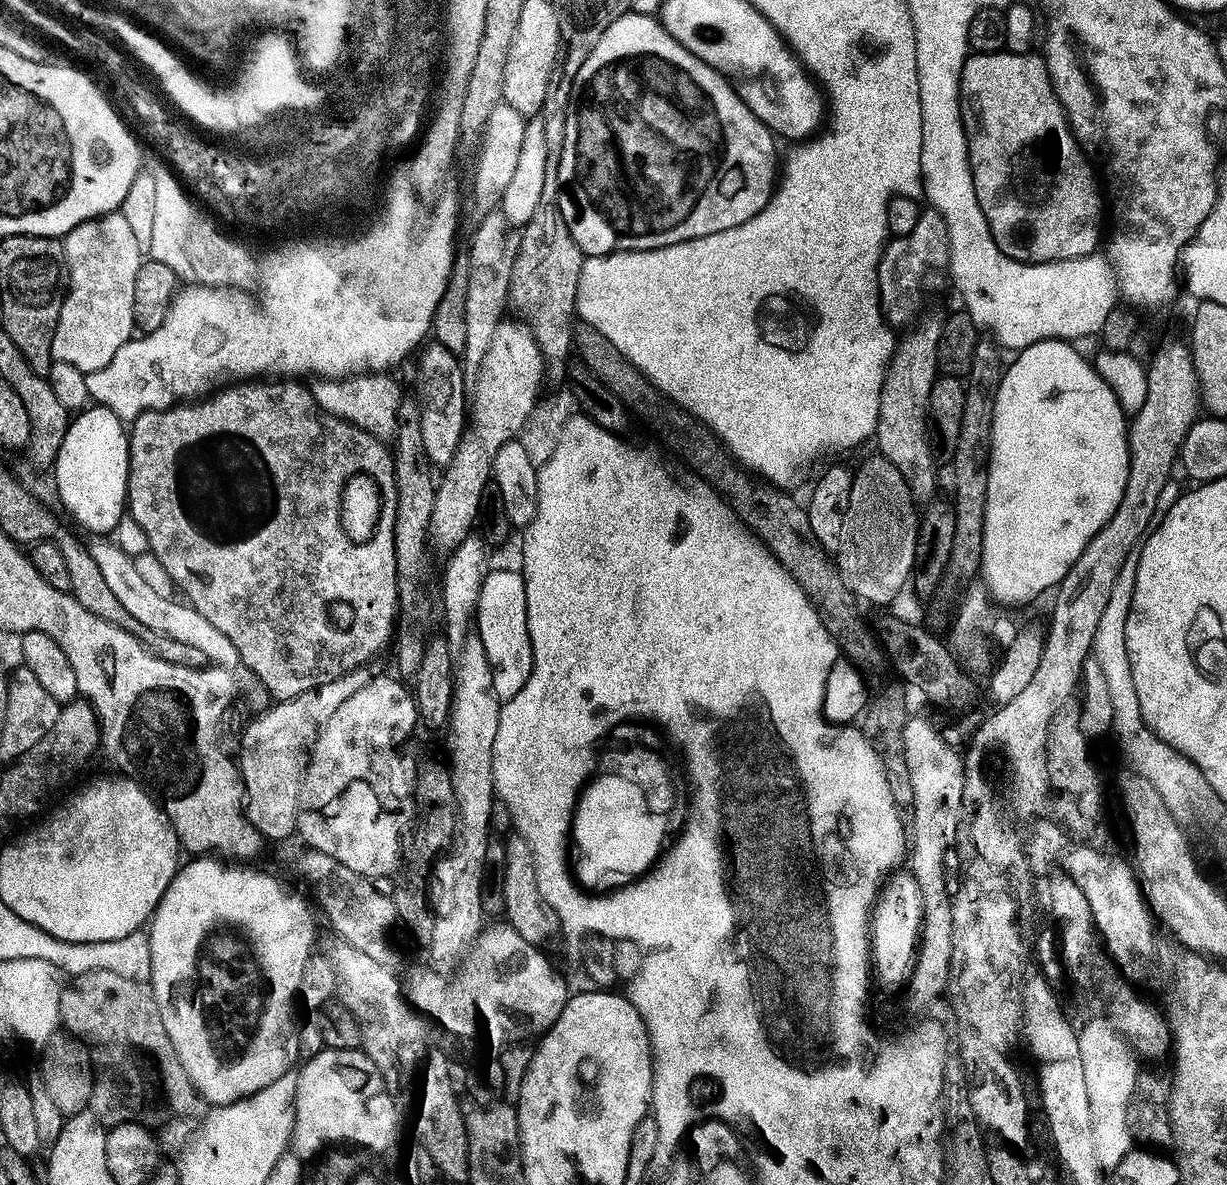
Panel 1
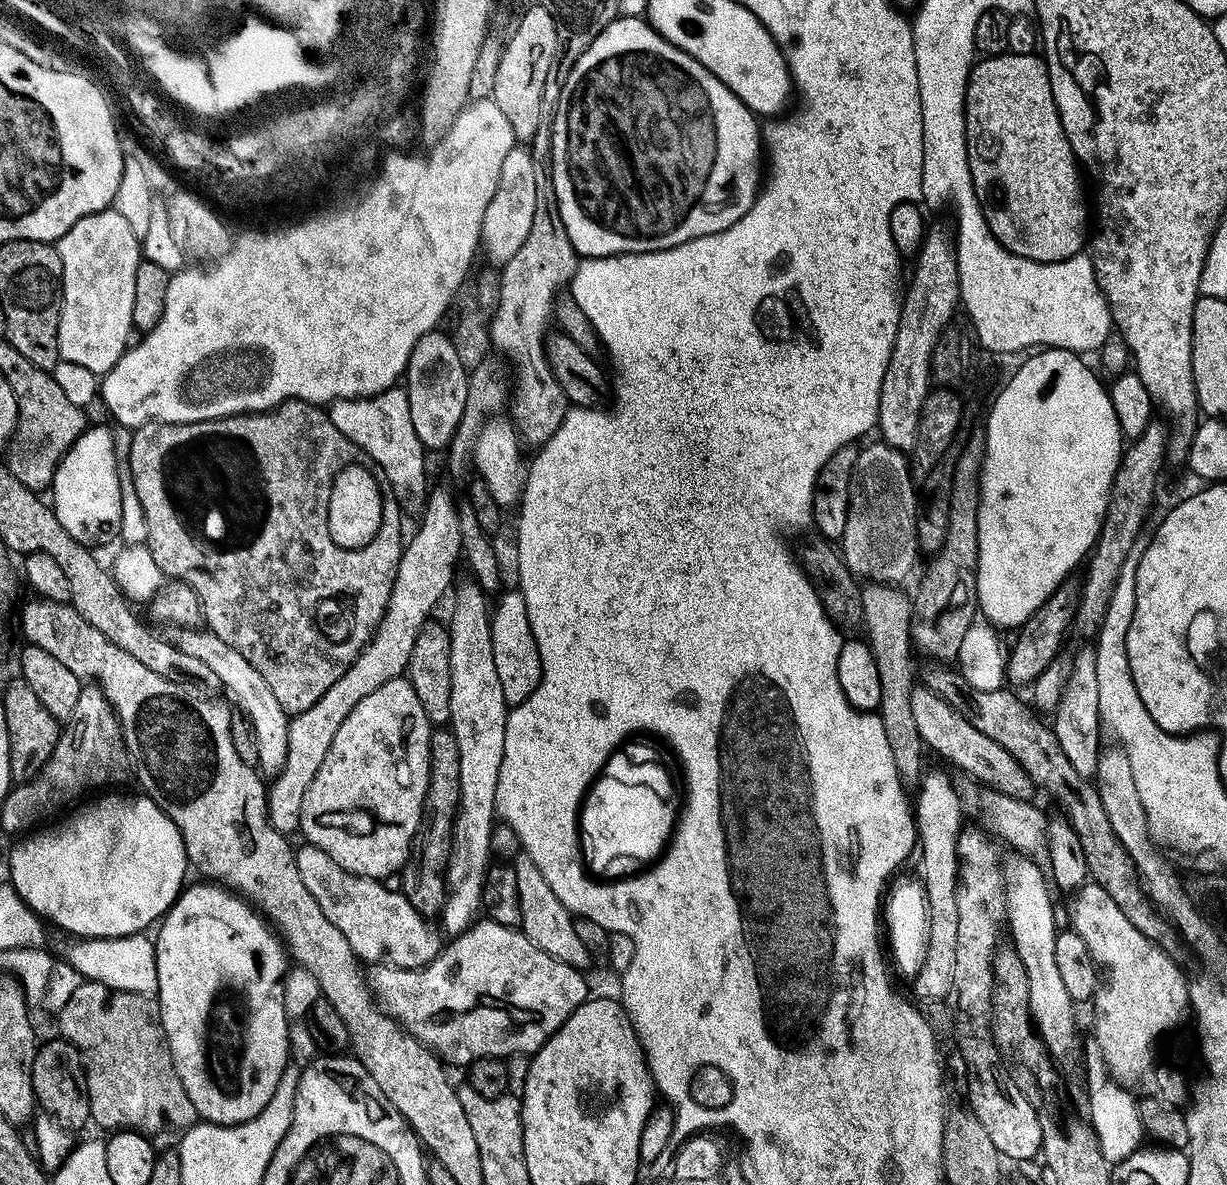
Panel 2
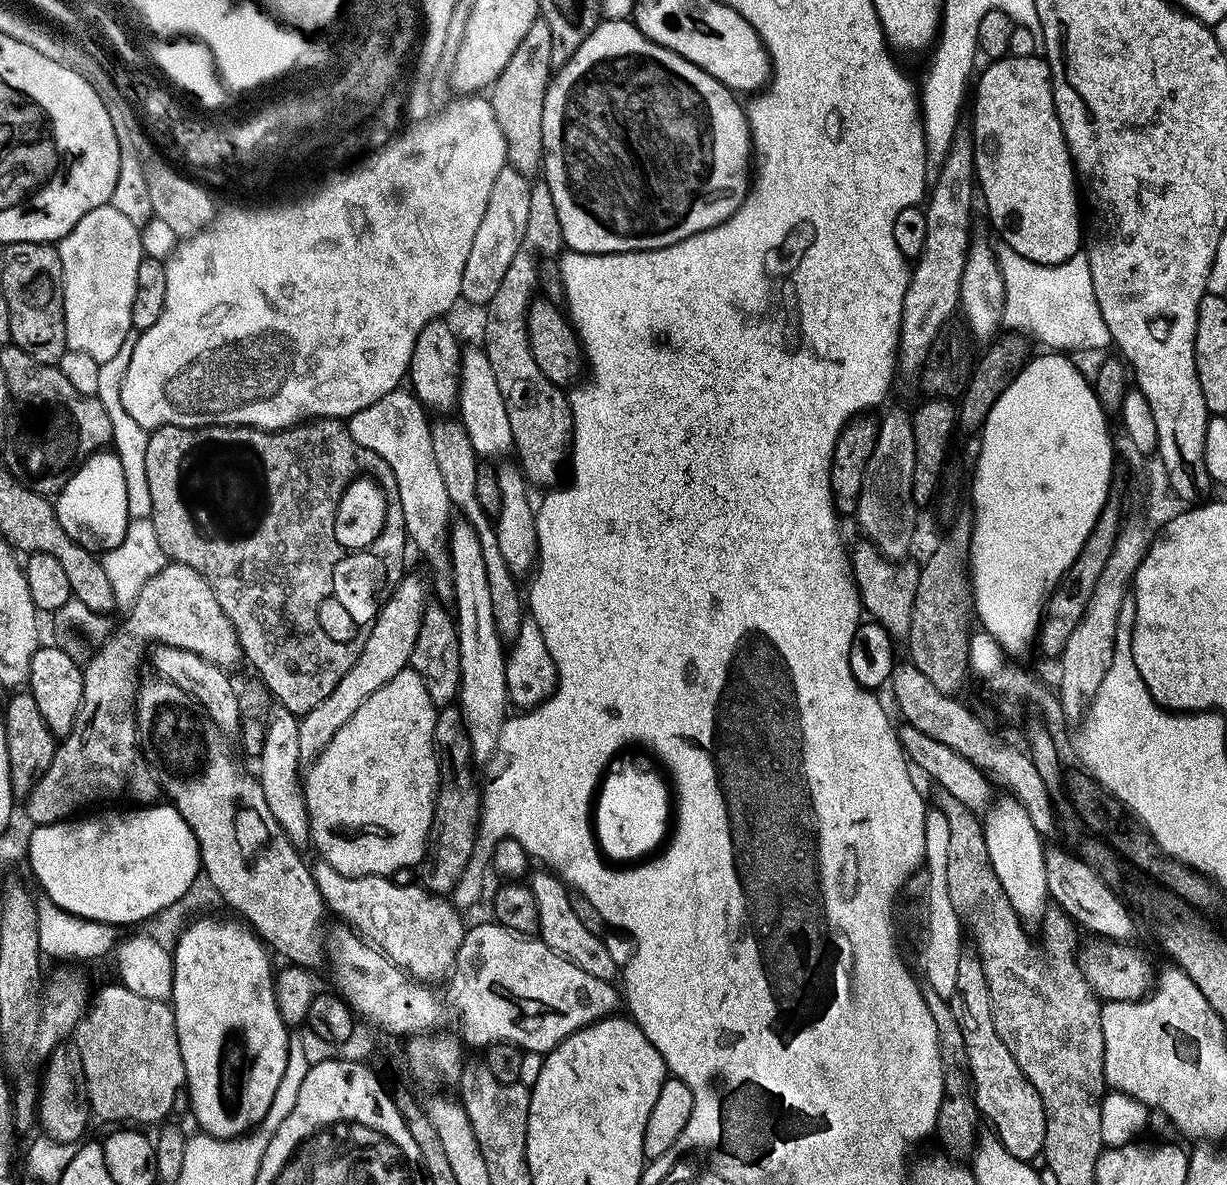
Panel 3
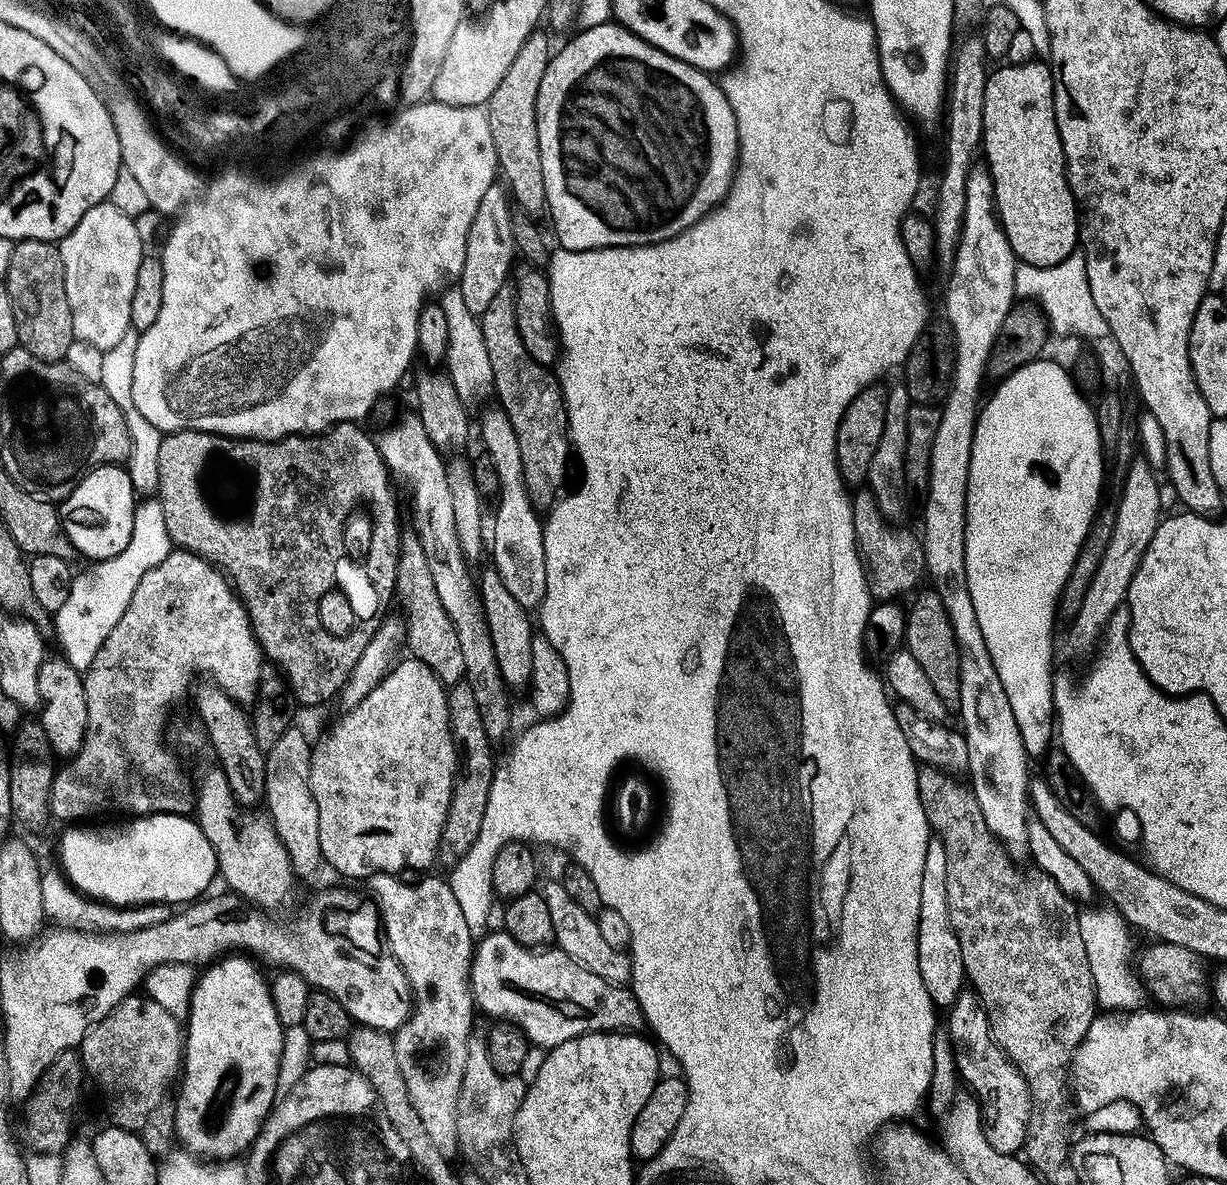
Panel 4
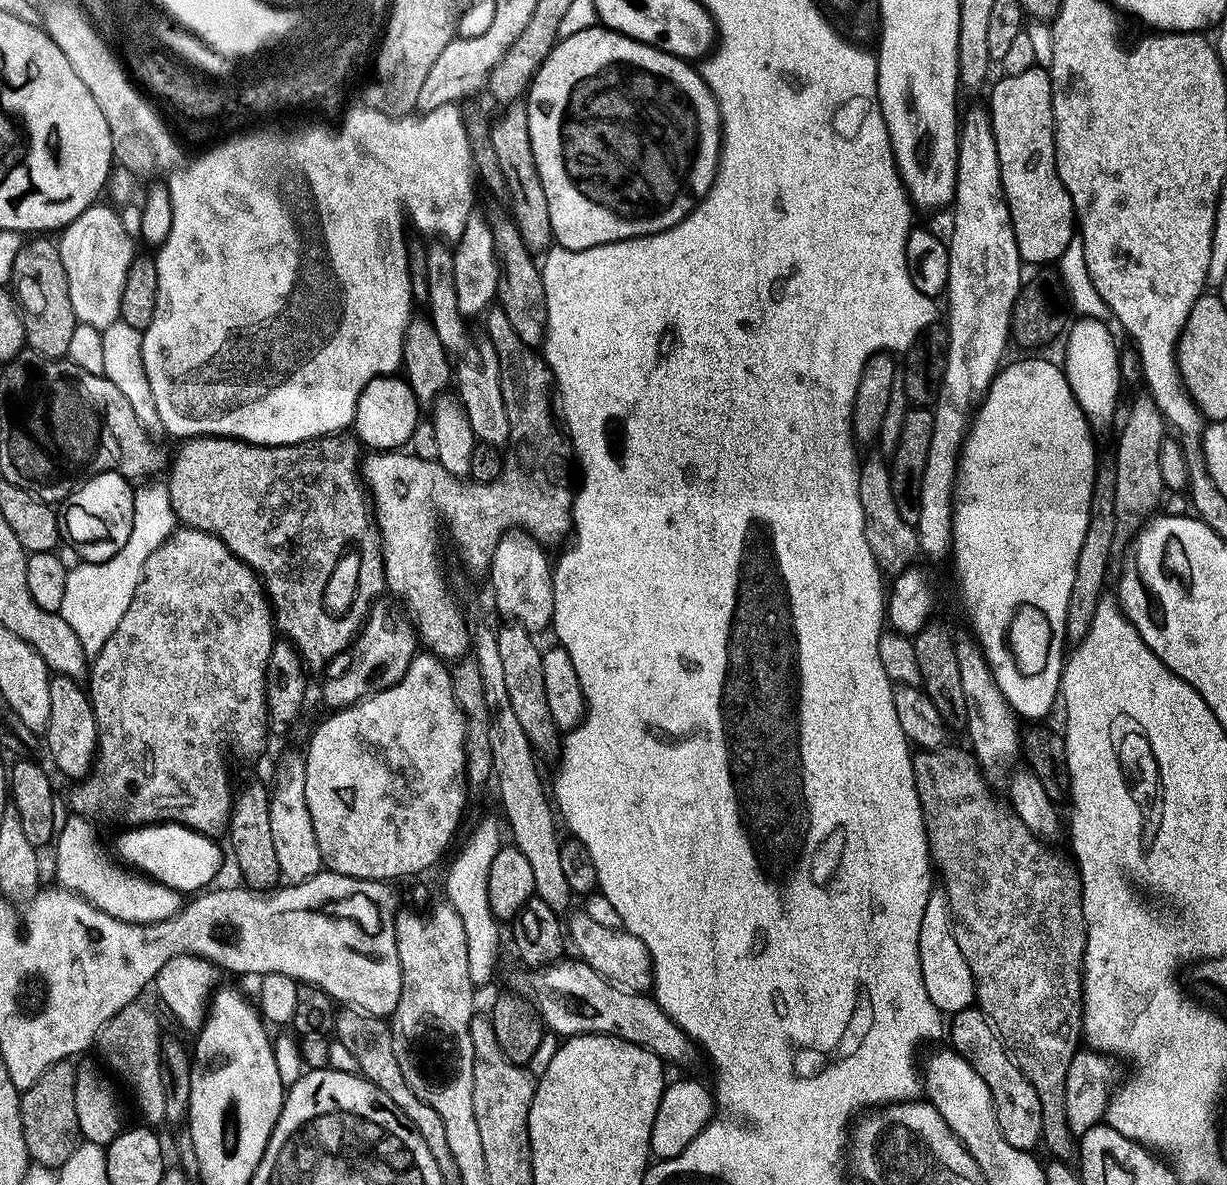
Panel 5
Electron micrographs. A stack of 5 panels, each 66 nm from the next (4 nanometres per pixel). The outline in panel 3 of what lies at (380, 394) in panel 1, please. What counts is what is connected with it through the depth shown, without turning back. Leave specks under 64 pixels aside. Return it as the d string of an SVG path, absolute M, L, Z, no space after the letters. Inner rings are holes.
M403 387L395 388L390 394L378 398L378 402L358 410L352 416L347 417L346 427L348 433L354 438L354 442L358 442L358 446L362 446L371 452L376 452L378 458L382 458L382 462L386 462L386 466L390 466L390 470L396 479L400 509L404 515L404 531L410 537L411 543L413 540L420 547L421 554L428 558L428 564L432 567L433 574L436 575L436 592L448 602L453 599L454 586L452 585L449 545L445 542L446 529L450 524L448 511L452 512L454 507L451 501L448 500L446 485L442 482L441 471L438 470L438 465L434 460L434 451L431 446L432 429L430 420L424 417L426 409L411 391L404 391Z

